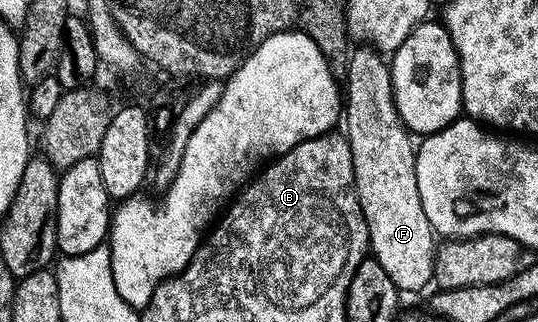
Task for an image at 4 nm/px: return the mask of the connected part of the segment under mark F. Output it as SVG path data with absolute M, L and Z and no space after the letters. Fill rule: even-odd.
M361 47L359 49L361 50L354 50L350 56L348 75L343 87L343 127L345 123L343 131L351 145L351 157L355 165L355 185L357 186L359 205L363 209L363 217L367 221L371 255L372 258L379 261L379 265L383 265L383 269L387 269L387 273L391 273L391 281L395 281L398 291L402 293L421 291L428 283L430 285L434 282L435 232L433 226L427 221L427 213L423 213L423 201L419 201L419 181L415 181L415 161L417 160L415 143L412 143L414 140L411 138L410 132L406 131L405 125L401 122L399 113L393 104L393 82L390 80L388 62L386 60L384 62L381 59L383 57L374 48Z

